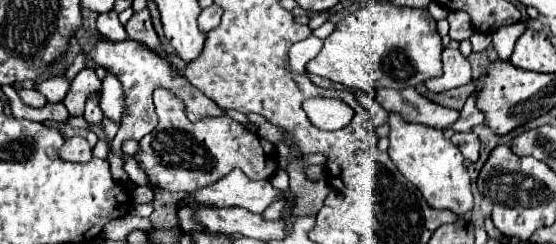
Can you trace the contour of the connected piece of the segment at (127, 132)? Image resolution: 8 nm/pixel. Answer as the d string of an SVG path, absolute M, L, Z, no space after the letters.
M98 41L94 43L94 47L88 51L88 59L100 67L104 67L106 71L110 71L112 75L116 75L116 79L122 83L122 91L124 91L124 115L120 121L120 129L116 133L116 137L110 143L110 151L108 151L108 163L110 169L114 169L114 180L118 183L127 182L128 175L124 170L124 161L120 159L120 145L124 143L124 139L136 139L140 141L146 133L150 133L156 127L156 113L154 113L154 103L152 103L152 93L158 87L164 87L168 91L172 91L186 109L186 115L190 121L198 121L204 117L212 117L212 115L222 115L220 107L206 97L200 89L196 89L194 85L190 85L184 75L180 75L178 71L174 71L162 57L158 57L154 51L150 51L146 45L138 45L136 41L122 41L122 43L110 43L110 41Z

